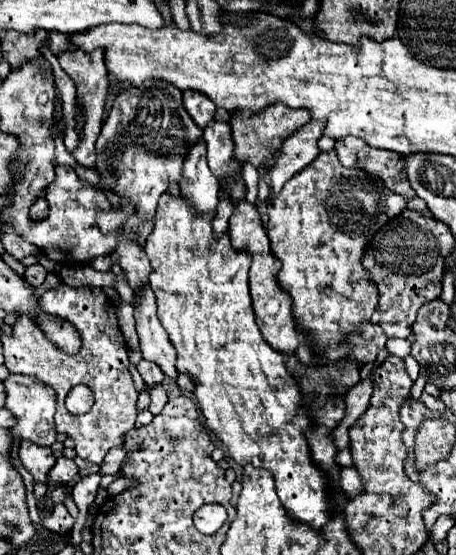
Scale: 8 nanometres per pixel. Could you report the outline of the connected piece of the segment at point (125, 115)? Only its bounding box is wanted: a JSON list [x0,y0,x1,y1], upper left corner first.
[97,80,203,220]

